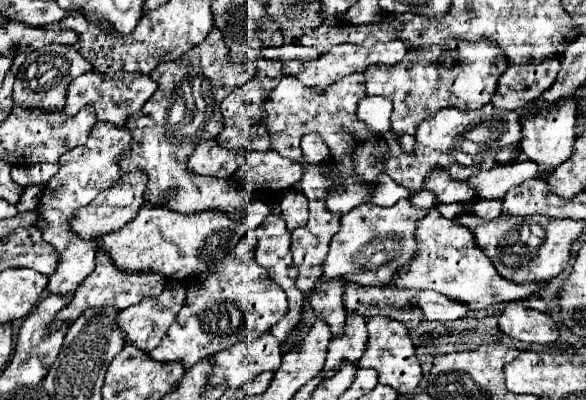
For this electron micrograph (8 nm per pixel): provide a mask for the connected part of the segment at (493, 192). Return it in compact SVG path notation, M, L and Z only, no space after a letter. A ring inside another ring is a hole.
M511 146L499 152L497 154L499 164L495 164L491 170L481 170L477 176L469 180L477 192L477 198L503 198L511 188L523 184L525 180L531 180L531 178L543 180L549 176L549 172L539 172L537 164L533 164L531 160L513 162L511 152L515 148L517 146Z

